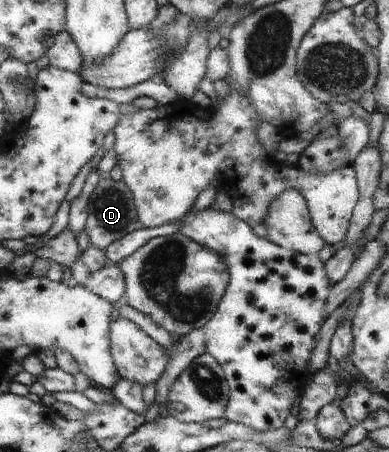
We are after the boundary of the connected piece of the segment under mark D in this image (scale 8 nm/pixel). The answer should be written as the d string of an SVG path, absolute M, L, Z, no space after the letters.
M104 177L98 183L90 199L86 228L90 244L101 248L105 252L115 240L124 238L127 234L144 227L139 219L135 198L129 186L122 180L114 181L112 178Z

